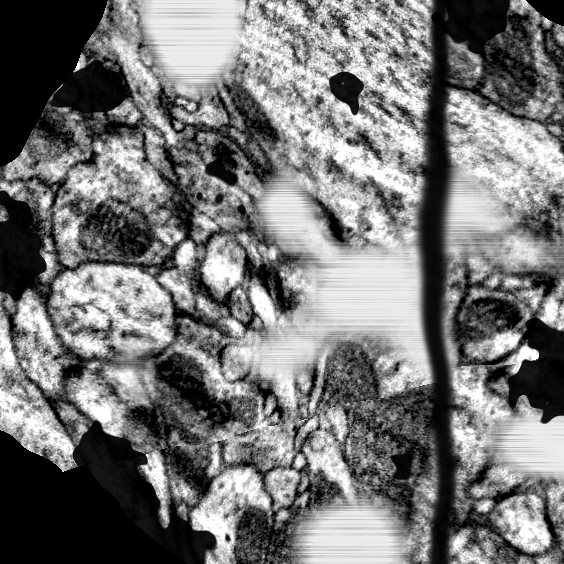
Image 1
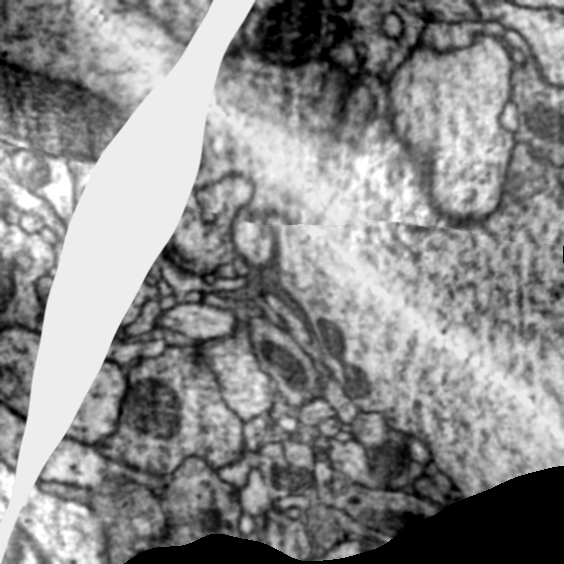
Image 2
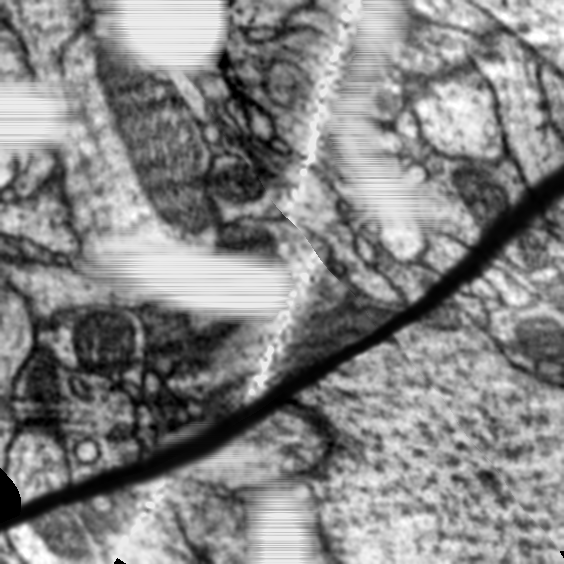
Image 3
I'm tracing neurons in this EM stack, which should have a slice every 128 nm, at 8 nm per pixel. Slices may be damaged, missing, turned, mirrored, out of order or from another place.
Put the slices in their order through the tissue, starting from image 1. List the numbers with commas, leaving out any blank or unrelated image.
1, 2, 3

